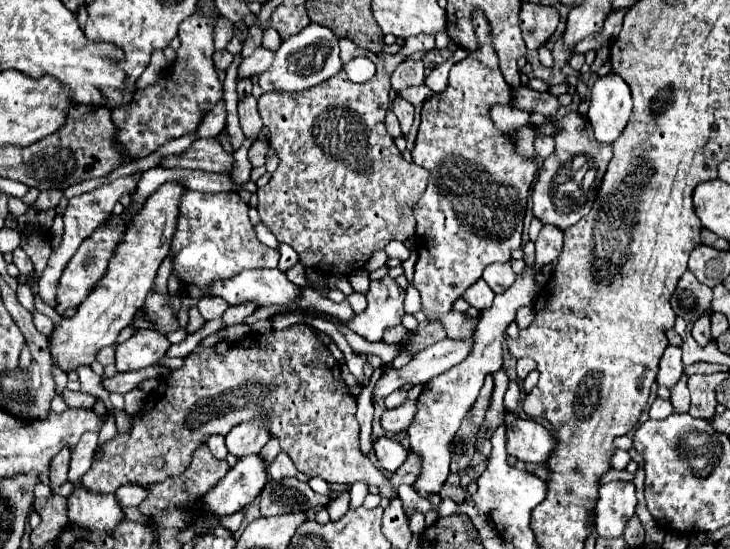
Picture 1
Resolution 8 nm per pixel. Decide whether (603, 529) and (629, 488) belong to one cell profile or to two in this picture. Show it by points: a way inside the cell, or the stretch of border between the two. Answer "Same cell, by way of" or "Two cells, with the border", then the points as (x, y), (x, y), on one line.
Same cell, by way of (602, 527), (616, 517)

